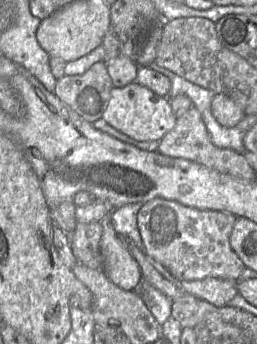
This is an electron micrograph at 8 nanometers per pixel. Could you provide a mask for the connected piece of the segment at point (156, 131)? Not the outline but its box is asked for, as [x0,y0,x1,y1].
[101,81,177,141]

